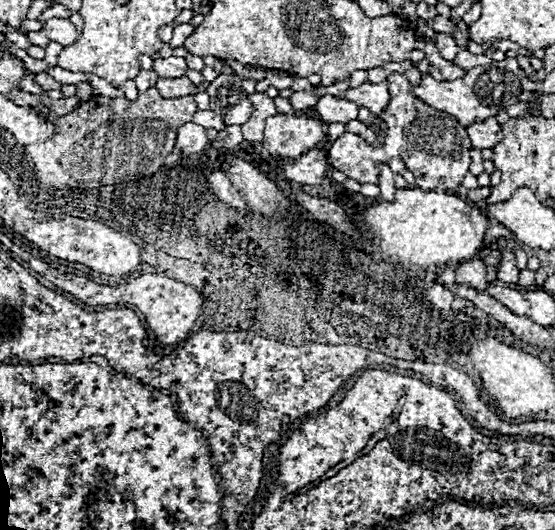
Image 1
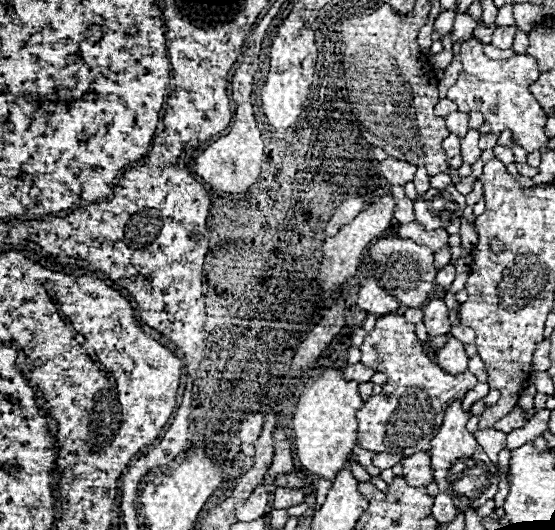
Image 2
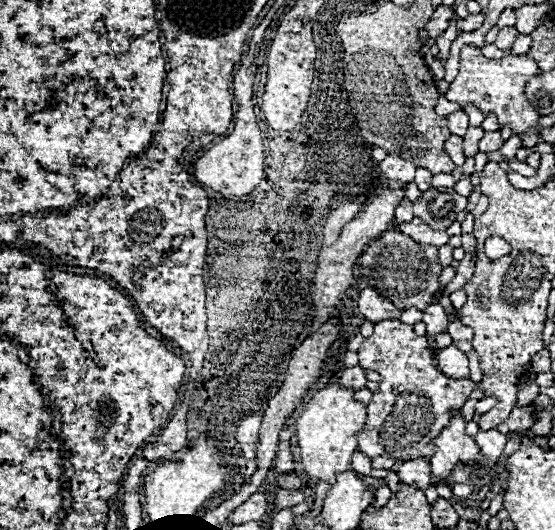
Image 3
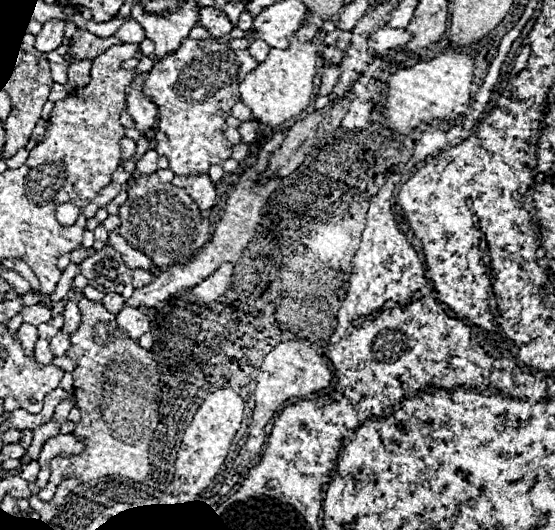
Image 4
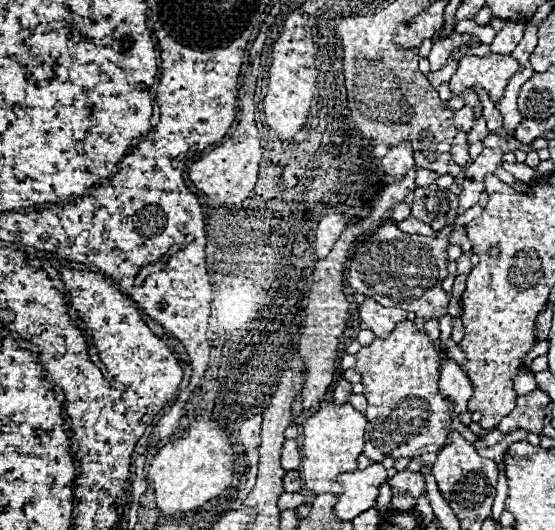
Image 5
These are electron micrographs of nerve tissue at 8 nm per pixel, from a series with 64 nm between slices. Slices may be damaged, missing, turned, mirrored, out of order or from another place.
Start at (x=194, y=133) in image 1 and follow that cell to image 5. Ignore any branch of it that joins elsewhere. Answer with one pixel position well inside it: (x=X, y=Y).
(x=400, y=159)

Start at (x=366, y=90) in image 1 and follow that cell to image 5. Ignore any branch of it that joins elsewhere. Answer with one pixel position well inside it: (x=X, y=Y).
(x=455, y=384)

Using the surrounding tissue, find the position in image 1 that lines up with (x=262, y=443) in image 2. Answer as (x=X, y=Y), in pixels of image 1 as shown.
(x=454, y=290)

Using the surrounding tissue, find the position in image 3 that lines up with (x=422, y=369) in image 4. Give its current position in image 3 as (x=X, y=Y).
(x=108, y=211)

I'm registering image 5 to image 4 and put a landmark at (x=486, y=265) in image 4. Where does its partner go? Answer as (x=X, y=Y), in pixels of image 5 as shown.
(x=79, y=330)

